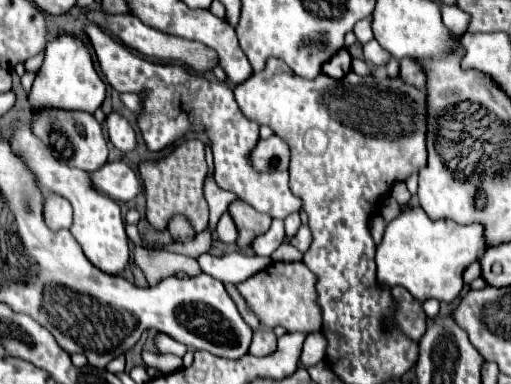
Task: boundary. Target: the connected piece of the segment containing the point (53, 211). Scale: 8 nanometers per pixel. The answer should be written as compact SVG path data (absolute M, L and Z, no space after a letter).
M48 194L44 202L44 220L50 230L62 230L72 226L72 208L66 198L58 194Z

